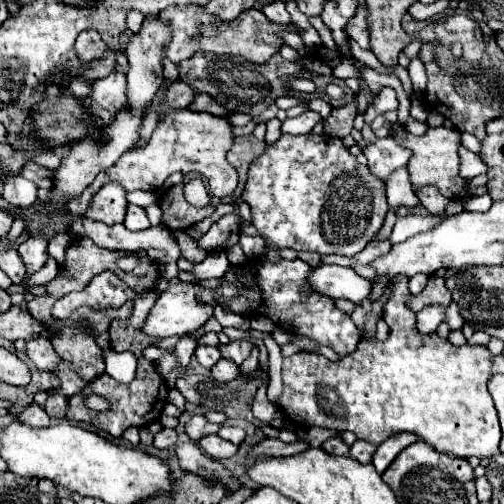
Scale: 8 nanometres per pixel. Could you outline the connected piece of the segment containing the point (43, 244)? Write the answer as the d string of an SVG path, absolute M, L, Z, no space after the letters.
M35 231L29 239L25 239L25 241L17 247L17 251L19 251L19 255L21 255L21 259L23 259L25 267L27 267L27 275L25 275L23 283L27 283L29 277L31 277L37 269L41 269L43 263L47 261L47 245L49 245L49 239L47 239L41 231Z

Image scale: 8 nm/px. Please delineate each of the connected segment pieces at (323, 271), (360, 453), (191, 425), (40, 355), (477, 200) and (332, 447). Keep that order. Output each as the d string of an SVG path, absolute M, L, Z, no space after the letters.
M319 265L313 267L311 273L307 275L307 283L327 295L327 297L341 297L349 299L353 303L363 301L371 293L371 281L357 275L349 267L339 267L339 265Z
M355 441L353 445L351 445L351 453L349 453L349 457L353 457L353 459L357 459L357 461L363 461L363 459L367 459L367 461L371 461L371 455L375 453L375 445L369 445L367 441Z
M195 415L195 417L191 417L191 419L187 421L185 431L187 431L189 439L197 443L199 439L203 439L203 437L207 437L207 435L217 433L217 431L219 431L219 425L209 423L209 421L207 421L203 415Z
M35 337L35 339L27 341L25 355L41 371L53 371L57 367L57 363L59 363L59 355L55 353L49 337Z
M487 193L481 197L471 197L465 201L467 211L489 211L489 207L491 207L491 197Z
M331 437L321 445L323 451L327 451L329 455L347 455L349 453L349 445L345 445L339 437Z

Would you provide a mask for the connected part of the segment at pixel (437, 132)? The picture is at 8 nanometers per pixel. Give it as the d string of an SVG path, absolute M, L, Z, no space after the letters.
M429 127L425 131L425 135L417 137L417 135L401 129L401 131L395 131L391 137L399 145L413 151L413 157L407 163L407 171L411 175L411 183L413 183L415 189L425 187L425 185L433 185L449 199L459 199L459 197L465 197L465 195L473 195L473 189L469 189L469 191L463 189L465 179L459 177L459 155L457 155L457 147L461 145L459 131L445 129L445 127Z

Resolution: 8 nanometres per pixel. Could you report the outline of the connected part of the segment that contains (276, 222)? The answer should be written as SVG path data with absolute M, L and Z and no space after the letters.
M283 135L277 143L269 145L263 155L259 155L251 167L241 195L251 207L251 223L261 233L265 249L295 249L295 251L315 251L315 253L337 253L353 257L361 253L369 241L383 227L385 215L389 211L385 197L385 183L371 177L369 169L361 165L343 145L339 137L327 135Z

